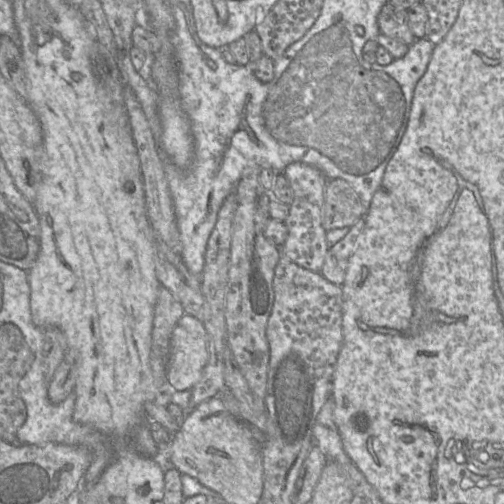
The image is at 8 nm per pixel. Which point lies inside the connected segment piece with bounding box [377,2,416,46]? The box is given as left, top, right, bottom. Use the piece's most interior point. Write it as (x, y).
(393, 22)

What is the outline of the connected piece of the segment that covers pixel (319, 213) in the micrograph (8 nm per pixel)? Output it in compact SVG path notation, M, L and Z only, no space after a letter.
M302 162L289 164L283 174L291 185L293 201L289 206L289 215L284 221L288 236L283 246L280 247L281 253L303 268L313 272L321 272L329 249L326 231L323 227L325 188L328 179L317 168Z

